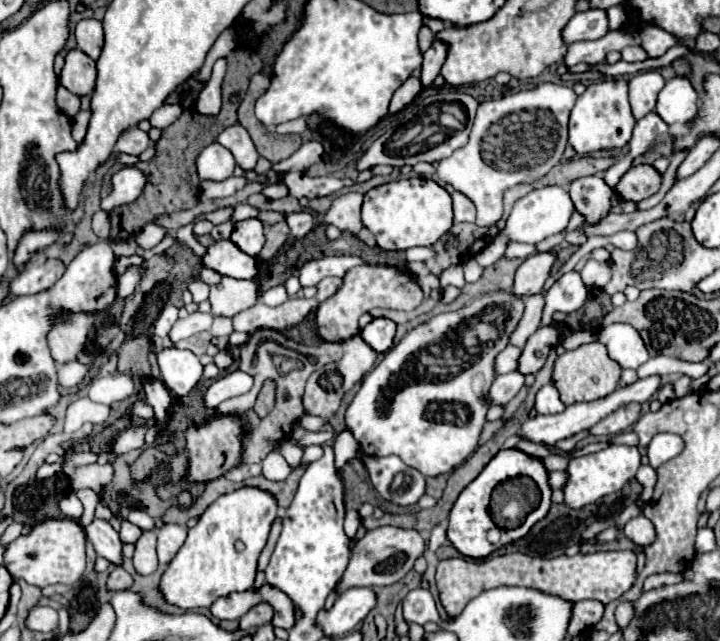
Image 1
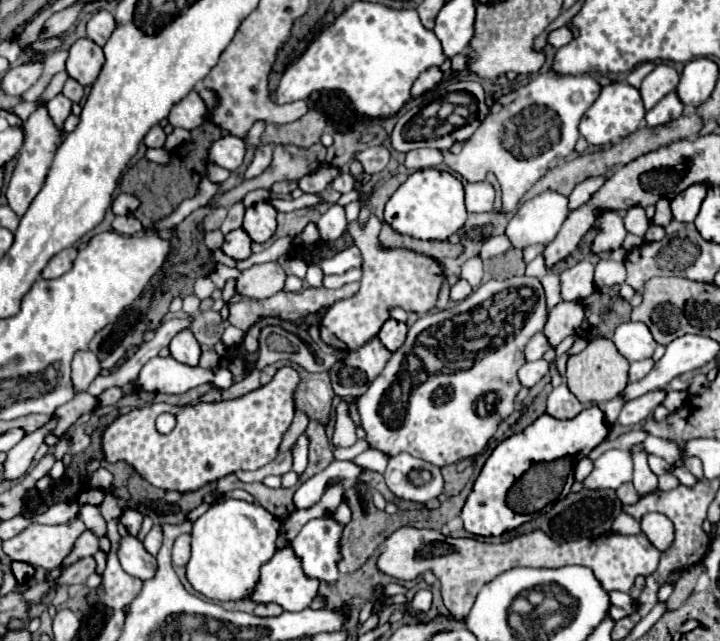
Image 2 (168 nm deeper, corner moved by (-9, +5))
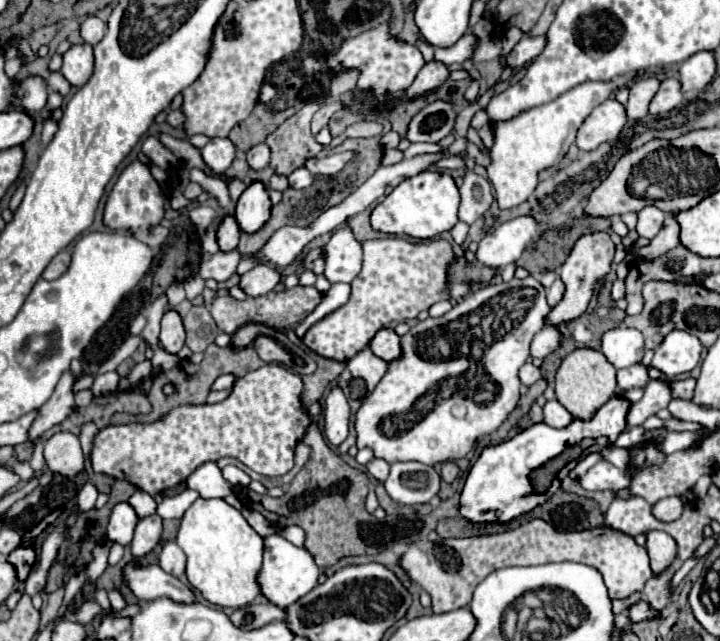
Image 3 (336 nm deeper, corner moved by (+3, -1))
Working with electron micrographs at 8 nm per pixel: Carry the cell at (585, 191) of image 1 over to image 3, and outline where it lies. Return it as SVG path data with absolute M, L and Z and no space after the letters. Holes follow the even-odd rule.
M592 232L588 238L578 238L574 248L570 250L566 262L560 266L560 278L566 284L566 294L558 306L554 306L548 314L548 324L562 324L582 316L588 308L590 298L594 296L594 286L602 276L610 272L610 264L614 258L614 242L610 240L608 232Z

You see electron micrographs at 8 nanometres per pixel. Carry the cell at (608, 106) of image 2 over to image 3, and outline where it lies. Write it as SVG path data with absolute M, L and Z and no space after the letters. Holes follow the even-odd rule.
M608 98L606 102L596 106L592 114L586 118L586 122L580 126L576 144L582 152L596 150L600 144L608 140L616 140L616 136L622 132L626 122L628 118L624 106L618 100Z

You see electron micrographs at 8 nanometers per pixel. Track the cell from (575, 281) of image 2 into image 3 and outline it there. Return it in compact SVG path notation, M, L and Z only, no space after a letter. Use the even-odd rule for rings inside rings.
M558 278L550 288L548 288L548 304L556 306L564 296L564 282Z

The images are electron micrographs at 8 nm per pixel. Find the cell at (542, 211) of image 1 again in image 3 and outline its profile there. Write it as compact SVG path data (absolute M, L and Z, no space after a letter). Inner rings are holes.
M520 216L500 224L492 234L478 242L478 250L474 254L476 262L490 268L504 268L516 262L534 240L536 228L538 224L532 216Z

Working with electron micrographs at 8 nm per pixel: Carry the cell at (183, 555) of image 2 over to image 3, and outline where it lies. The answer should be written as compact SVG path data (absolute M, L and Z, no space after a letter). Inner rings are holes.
M166 542L162 552L160 552L160 568L176 578L180 578L186 570L186 556L182 548L176 542Z

